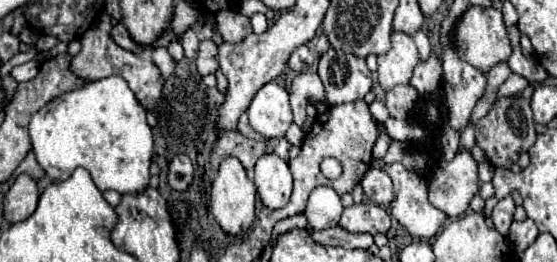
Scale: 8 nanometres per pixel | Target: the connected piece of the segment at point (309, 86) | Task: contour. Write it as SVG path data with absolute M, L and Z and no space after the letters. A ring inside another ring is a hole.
M304 71L292 81L292 91L290 91L290 105L294 111L294 123L298 127L302 127L306 121L306 107L310 99L326 101L326 95L320 77L316 73Z

